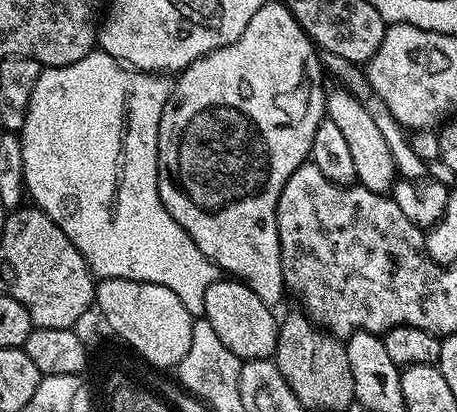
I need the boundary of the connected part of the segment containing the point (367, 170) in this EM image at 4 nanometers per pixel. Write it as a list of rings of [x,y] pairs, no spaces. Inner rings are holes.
[[[336,85],[336,88],[333,91],[331,88],[325,96],[324,113],[327,119],[334,121],[334,125],[338,125],[338,129],[344,134],[346,146],[350,149],[350,157],[354,161],[356,183],[379,195],[389,194],[398,178],[397,169],[381,130],[367,111],[365,100],[353,94],[347,87]]]

